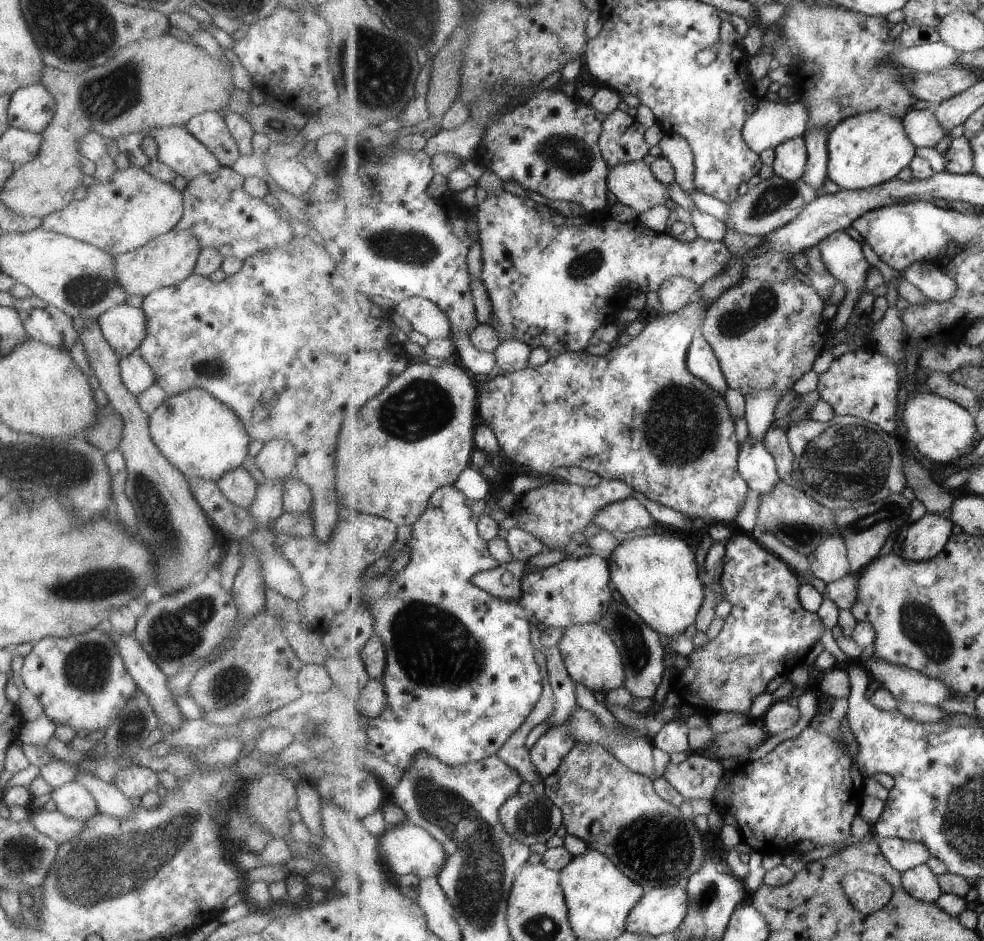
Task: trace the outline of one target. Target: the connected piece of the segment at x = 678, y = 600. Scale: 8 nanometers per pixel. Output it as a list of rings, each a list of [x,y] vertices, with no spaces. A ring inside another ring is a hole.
[[[657,533],[637,536],[633,540],[622,541],[612,554],[606,555],[615,586],[652,628],[668,637],[695,629],[707,599],[707,578],[700,578],[696,551],[686,537]]]

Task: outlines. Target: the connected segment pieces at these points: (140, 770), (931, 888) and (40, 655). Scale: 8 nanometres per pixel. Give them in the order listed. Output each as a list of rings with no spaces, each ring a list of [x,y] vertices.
[[[134,764],[119,770],[114,785],[131,799],[142,798],[147,792],[156,791],[158,784],[157,772]]]
[[[924,863],[905,872],[903,883],[912,896],[927,903],[936,903],[945,893],[940,877],[931,864]]]
[[[103,627],[59,639],[44,637],[34,643],[20,672],[25,686],[42,703],[43,713],[58,725],[79,730],[106,730],[139,691],[112,637]]]

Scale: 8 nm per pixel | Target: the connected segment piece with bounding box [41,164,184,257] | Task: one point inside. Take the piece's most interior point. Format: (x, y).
(122, 215)

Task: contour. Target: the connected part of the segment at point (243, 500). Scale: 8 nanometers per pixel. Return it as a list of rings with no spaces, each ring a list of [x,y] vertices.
[[[244,465],[224,474],[216,484],[230,502],[246,510],[253,505],[258,483]]]

